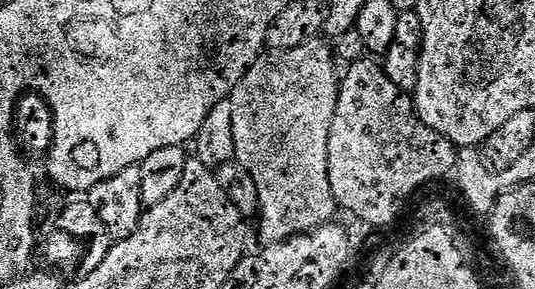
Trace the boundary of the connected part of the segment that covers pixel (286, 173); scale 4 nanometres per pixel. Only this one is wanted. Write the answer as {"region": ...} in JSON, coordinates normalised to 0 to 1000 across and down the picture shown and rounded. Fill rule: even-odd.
{"region":[[[593,138],[564,152],[564,166],[490,194],[434,311],[439,557],[456,574],[460,595],[475,609],[475,637],[482,637],[486,810],[495,841],[533,837],[553,810],[574,810],[607,782],[630,751],[632,716],[613,606],[613,502],[637,266],[637,246],[628,246],[628,201],[619,166],[606,138]]]}

